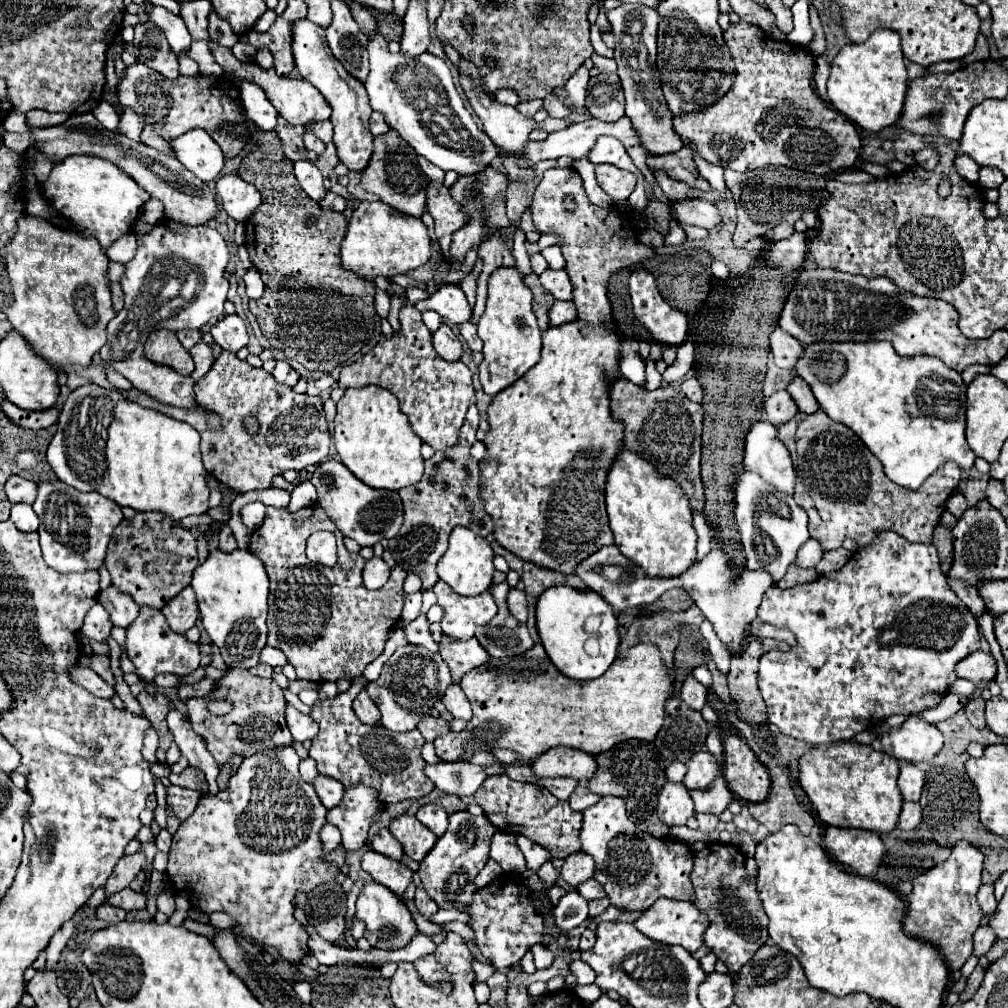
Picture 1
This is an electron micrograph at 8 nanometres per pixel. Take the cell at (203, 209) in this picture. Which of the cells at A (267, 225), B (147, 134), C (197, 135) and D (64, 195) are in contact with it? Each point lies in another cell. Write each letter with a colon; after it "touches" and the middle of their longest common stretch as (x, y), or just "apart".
A: apart
B: touches (156, 150)
C: touches (189, 169)
D: touches (111, 163)

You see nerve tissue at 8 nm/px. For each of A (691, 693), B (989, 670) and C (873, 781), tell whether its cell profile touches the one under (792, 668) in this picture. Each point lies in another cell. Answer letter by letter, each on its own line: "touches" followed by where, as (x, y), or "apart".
A: apart
B: touches (962, 659)
C: touches (835, 742)

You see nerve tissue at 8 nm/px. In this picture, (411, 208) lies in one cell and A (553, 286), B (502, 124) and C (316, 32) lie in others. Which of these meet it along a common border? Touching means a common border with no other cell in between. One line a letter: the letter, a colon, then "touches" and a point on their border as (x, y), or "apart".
A: apart
B: apart
C: touches (371, 153)

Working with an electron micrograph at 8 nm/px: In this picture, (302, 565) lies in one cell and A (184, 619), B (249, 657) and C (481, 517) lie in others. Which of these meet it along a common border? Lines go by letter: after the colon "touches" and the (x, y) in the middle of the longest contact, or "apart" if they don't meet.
A: apart
B: touches (268, 590)
C: touches (402, 567)

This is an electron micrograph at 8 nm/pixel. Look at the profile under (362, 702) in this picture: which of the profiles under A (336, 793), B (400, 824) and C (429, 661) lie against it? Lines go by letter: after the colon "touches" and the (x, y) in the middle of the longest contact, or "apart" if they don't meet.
A: apart
B: apart
C: touches (374, 703)

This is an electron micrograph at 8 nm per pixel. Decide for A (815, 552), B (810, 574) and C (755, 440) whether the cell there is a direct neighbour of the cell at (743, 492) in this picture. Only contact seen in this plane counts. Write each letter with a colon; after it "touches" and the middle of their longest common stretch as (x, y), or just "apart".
A: touches (799, 548)
B: touches (785, 573)
C: touches (768, 483)

